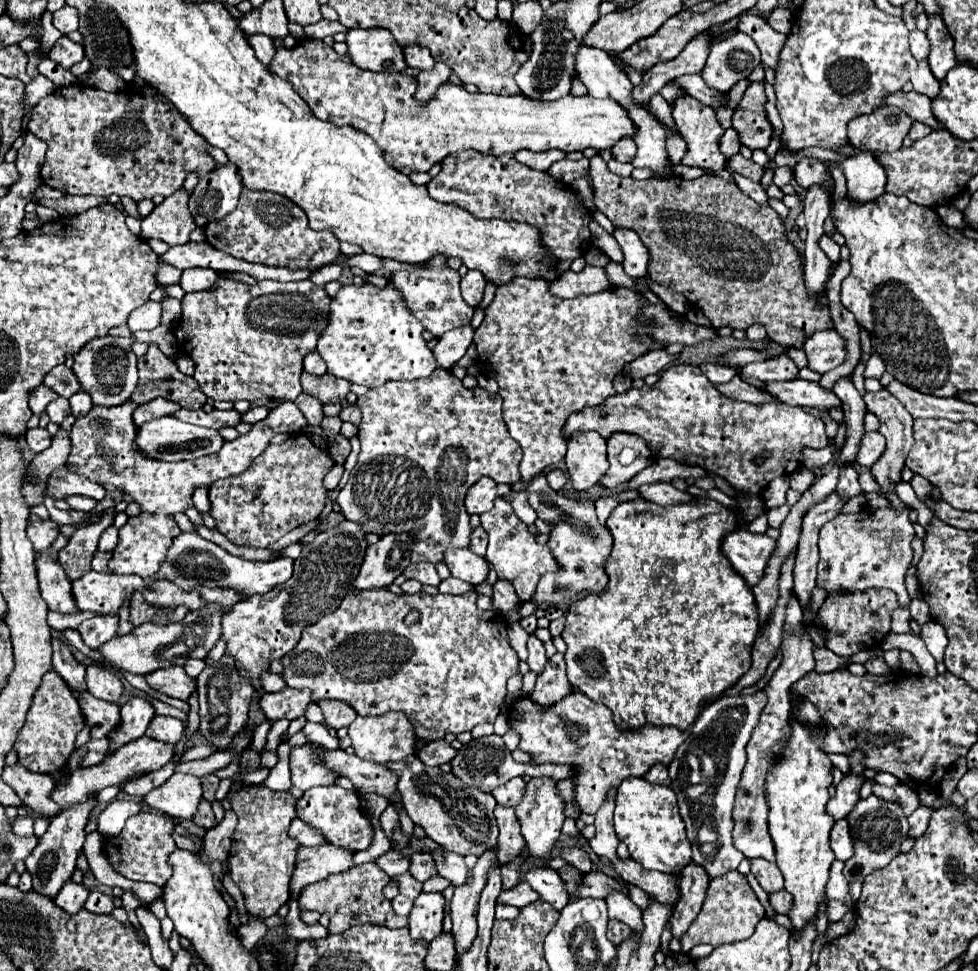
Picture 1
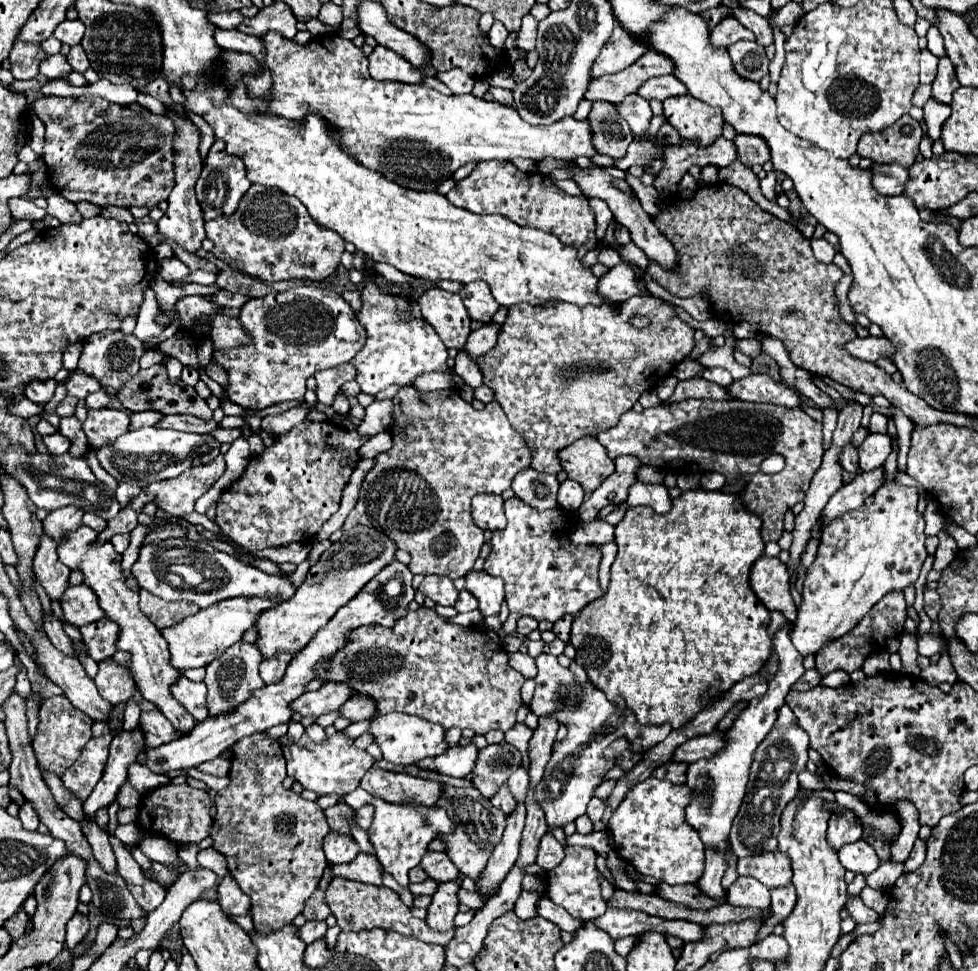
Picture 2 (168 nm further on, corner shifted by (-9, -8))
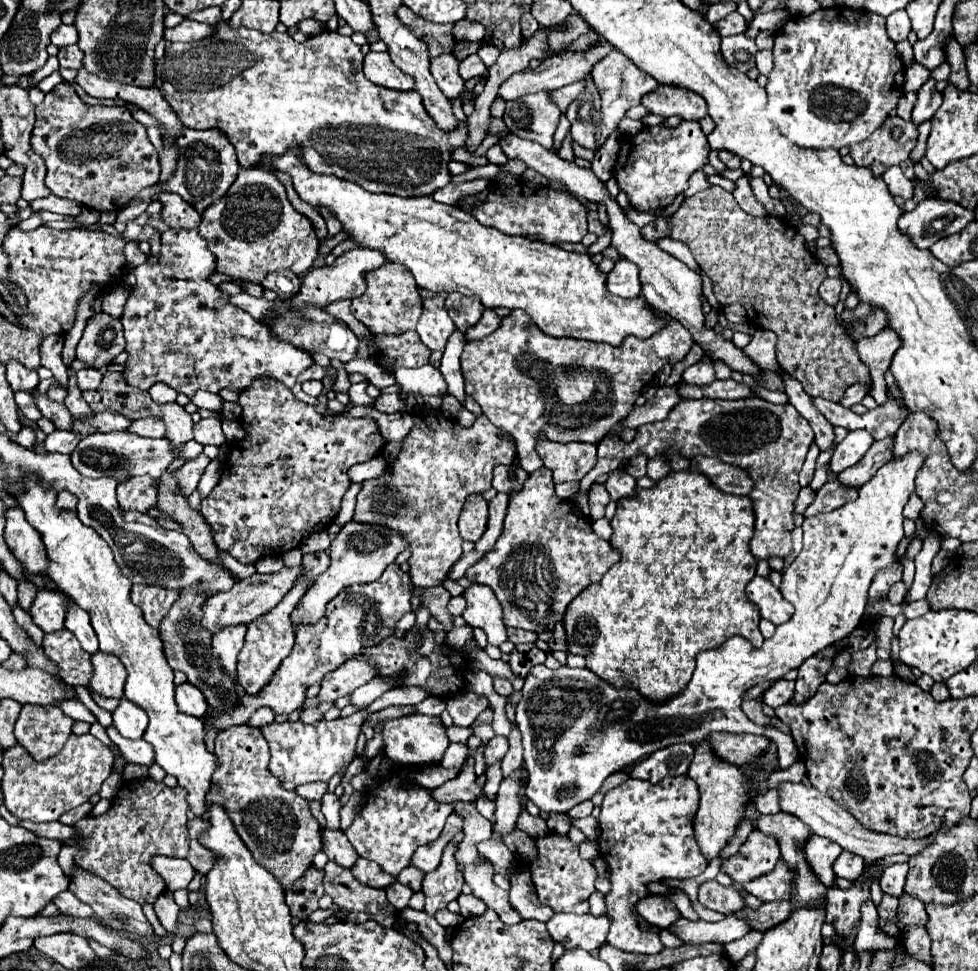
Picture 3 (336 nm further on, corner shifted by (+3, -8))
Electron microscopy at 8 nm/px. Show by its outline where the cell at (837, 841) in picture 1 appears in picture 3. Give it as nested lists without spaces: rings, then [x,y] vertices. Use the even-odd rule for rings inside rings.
[[[846,850],[834,862],[836,876],[852,880],[852,882],[862,874],[862,870],[864,870],[864,860],[860,856],[854,856],[854,854],[846,852]]]

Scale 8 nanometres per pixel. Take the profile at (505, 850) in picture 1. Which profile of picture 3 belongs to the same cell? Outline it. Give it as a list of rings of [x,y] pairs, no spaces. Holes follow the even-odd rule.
[[[498,762],[498,764],[492,764],[492,766],[486,770],[484,796],[486,796],[488,800],[494,800],[494,798],[496,798],[496,792],[498,792],[500,782],[502,782],[502,772],[500,772],[500,762]]]

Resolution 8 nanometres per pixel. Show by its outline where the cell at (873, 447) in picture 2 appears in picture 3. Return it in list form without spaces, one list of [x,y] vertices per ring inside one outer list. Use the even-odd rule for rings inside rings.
[[[864,430],[848,432],[848,436],[834,450],[834,456],[830,460],[830,470],[834,474],[840,474],[842,470],[858,464],[862,456],[870,450],[872,442],[874,438],[870,436],[870,432],[864,432]]]

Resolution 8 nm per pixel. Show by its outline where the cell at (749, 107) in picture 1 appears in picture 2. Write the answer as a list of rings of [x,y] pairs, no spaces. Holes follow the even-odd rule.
[[[740,134],[734,138],[734,146],[738,152],[738,160],[748,168],[752,168],[754,164],[764,164],[770,160],[770,150],[762,138],[758,140],[758,136]]]

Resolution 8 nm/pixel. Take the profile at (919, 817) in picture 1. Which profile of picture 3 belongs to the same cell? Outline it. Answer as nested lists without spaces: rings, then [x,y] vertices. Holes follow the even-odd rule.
[[[892,864],[888,868],[884,868],[882,876],[880,876],[880,886],[882,892],[888,892],[892,896],[902,896],[902,888],[904,888],[904,880],[908,874],[908,864]]]

